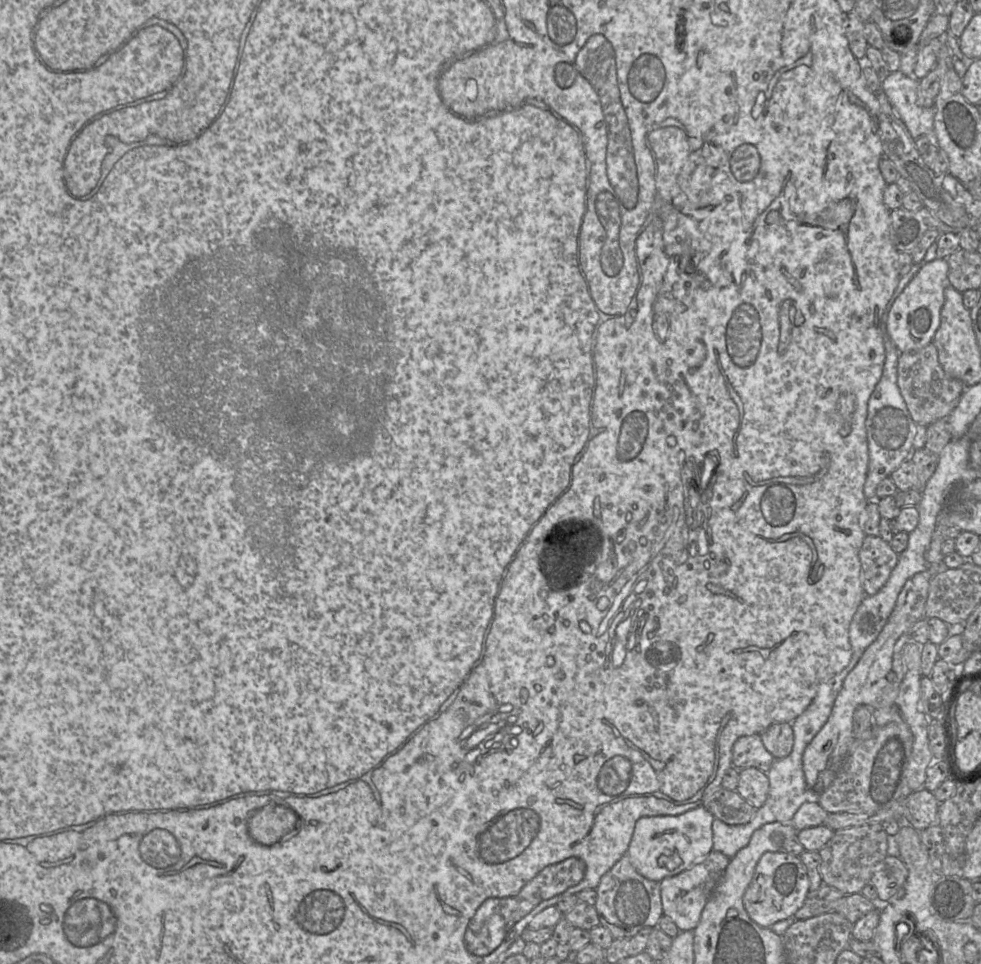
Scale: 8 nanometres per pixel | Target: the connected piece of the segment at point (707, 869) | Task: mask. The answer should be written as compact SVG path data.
M713 850L688 869L659 881L663 915L669 917L680 932L696 928L702 911L729 862L730 858Z

